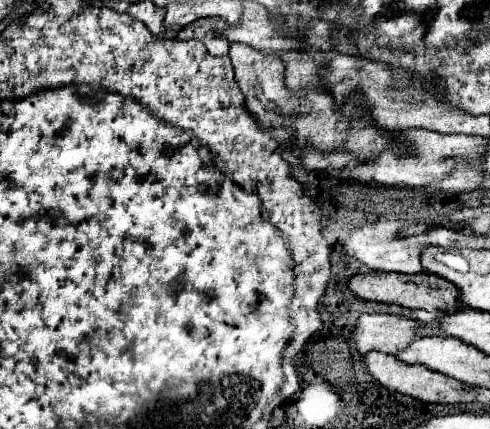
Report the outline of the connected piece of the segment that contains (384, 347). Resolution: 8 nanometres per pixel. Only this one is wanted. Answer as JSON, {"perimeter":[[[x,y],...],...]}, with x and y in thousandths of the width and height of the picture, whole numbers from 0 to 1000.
{"perimeter":[[[737,734],[720,762],[720,776],[712,781],[712,795],[724,800],[729,818],[737,828],[753,823],[753,818],[778,818],[778,823],[794,823],[802,828],[802,818],[818,818],[818,809],[827,809],[827,800],[843,800],[843,790],[851,790],[851,753],[839,739],[822,739],[822,734]]]}

